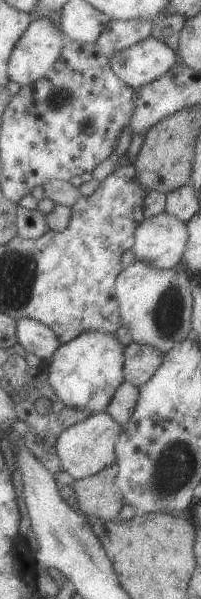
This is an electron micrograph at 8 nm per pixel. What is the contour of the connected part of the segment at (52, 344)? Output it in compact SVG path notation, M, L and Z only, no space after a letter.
M25 319L18 323L20 344L30 353L42 359L54 359L62 347L61 339L49 325Z

